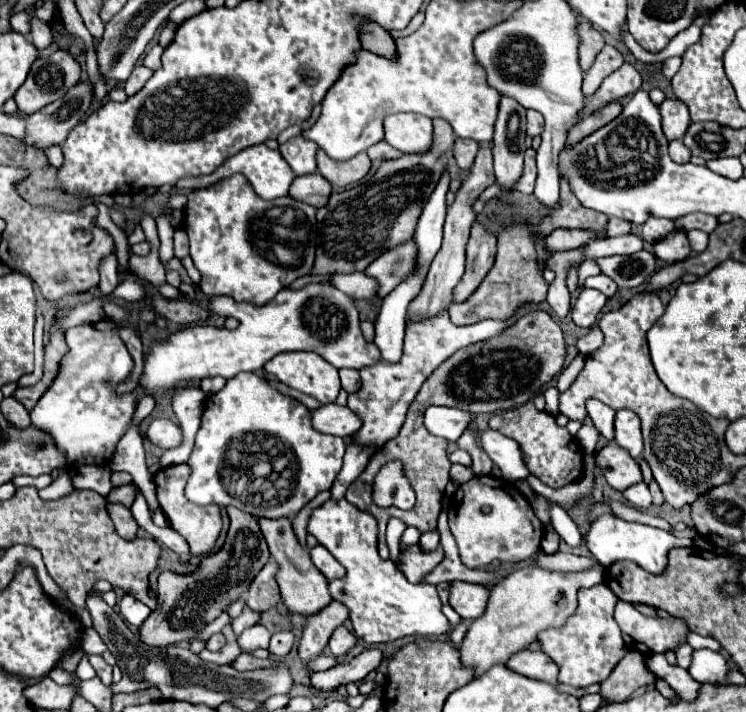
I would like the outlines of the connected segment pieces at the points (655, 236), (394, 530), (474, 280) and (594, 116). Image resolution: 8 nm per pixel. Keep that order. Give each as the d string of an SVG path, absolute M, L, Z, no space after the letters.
M649 219L643 225L641 237L643 237L645 243L655 243L655 241L663 239L671 231L673 231L673 221L671 219Z
M391 517L386 528L386 542L390 551L390 559L396 561L400 555L400 540L407 528L401 520Z
M475 221L467 243L467 269L455 289L457 303L465 301L481 285L481 279L485 273L489 273L493 261L495 261L495 233L485 229L479 221Z
M609 103L609 105L593 111L591 115L583 117L583 119L569 131L567 147L573 147L575 143L579 143L581 139L585 139L585 137L591 135L593 131L605 127L605 125L607 125L609 121L613 121L619 113L621 113L621 105L619 105L619 103Z

